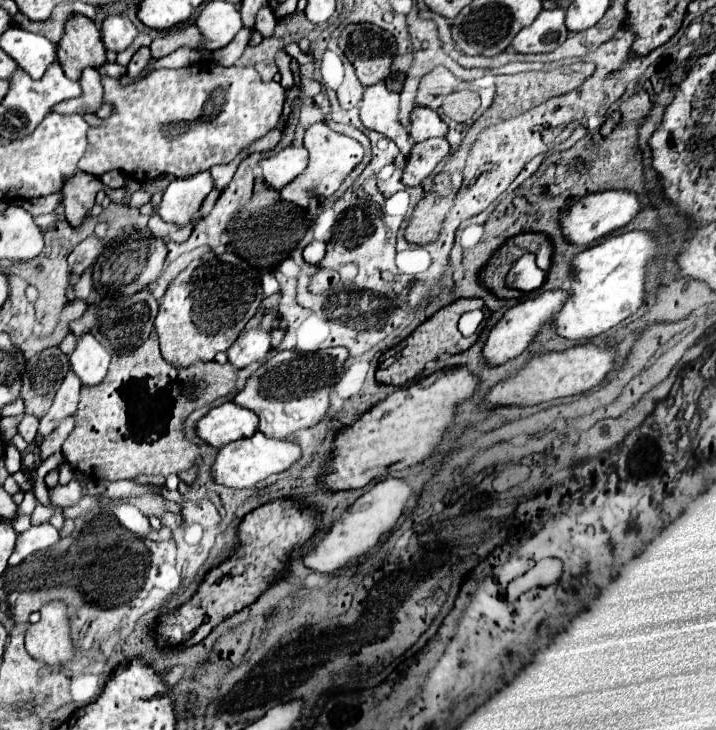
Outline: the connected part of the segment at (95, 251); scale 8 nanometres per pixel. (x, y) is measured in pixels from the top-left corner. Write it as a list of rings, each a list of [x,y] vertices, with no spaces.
[[[89,236],[87,240],[83,240],[71,254],[69,254],[69,266],[73,274],[81,274],[85,272],[89,266],[95,264],[95,260],[101,256],[101,252],[105,250],[105,242],[97,236]]]

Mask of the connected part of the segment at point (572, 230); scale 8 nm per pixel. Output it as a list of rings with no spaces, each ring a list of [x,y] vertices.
[[[607,190],[589,194],[587,198],[575,202],[571,210],[561,218],[563,234],[573,244],[593,244],[599,238],[609,236],[611,232],[627,226],[641,212],[641,198],[633,190]]]

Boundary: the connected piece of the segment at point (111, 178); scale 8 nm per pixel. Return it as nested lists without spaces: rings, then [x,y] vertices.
[[[109,172],[109,174],[105,174],[105,176],[99,178],[99,180],[101,180],[103,186],[109,188],[109,190],[117,190],[117,188],[125,186],[125,176],[123,176],[121,172]]]

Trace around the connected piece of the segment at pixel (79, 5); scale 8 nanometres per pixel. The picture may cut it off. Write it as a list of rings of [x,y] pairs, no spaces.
[[[65,2],[65,4],[59,4],[59,6],[53,10],[53,16],[51,16],[49,20],[45,20],[45,22],[33,22],[33,20],[25,18],[21,12],[17,12],[15,22],[17,22],[17,26],[21,26],[23,30],[41,34],[41,36],[45,36],[45,38],[49,38],[51,42],[57,44],[57,42],[63,38],[67,18],[73,16],[73,14],[83,14],[83,16],[87,16],[89,20],[95,20],[95,8],[93,8],[93,6],[83,4],[83,2]]]

